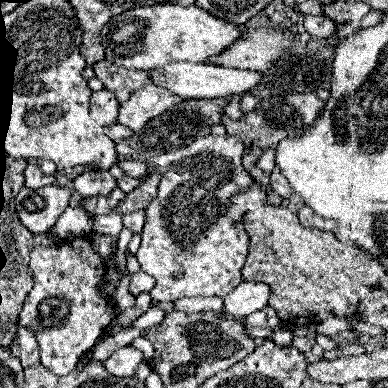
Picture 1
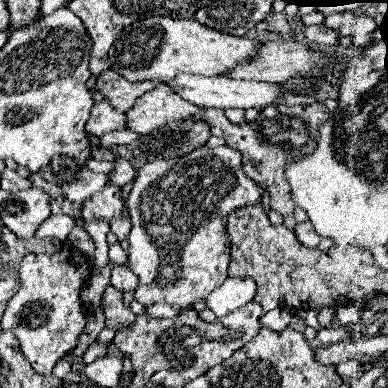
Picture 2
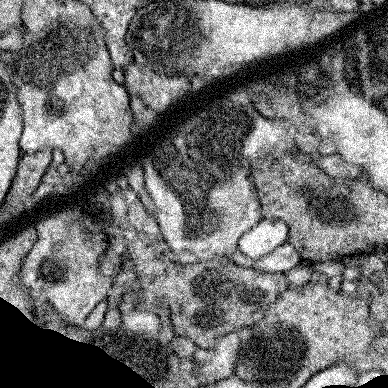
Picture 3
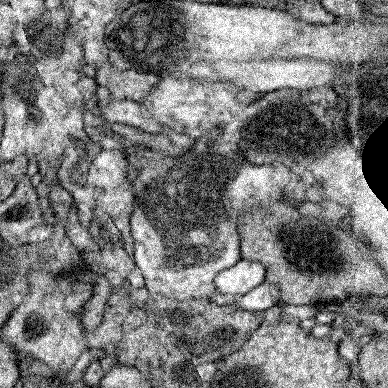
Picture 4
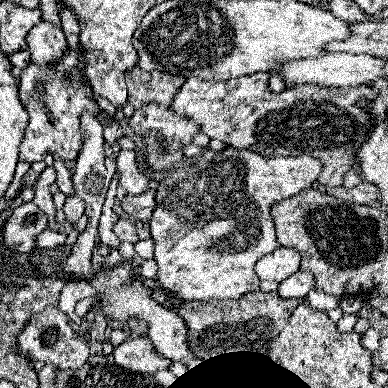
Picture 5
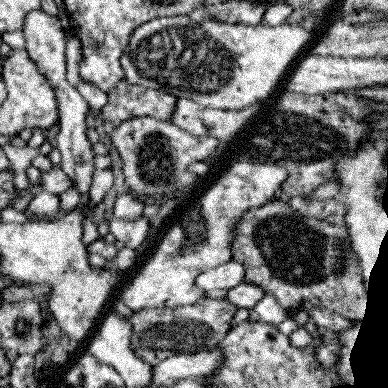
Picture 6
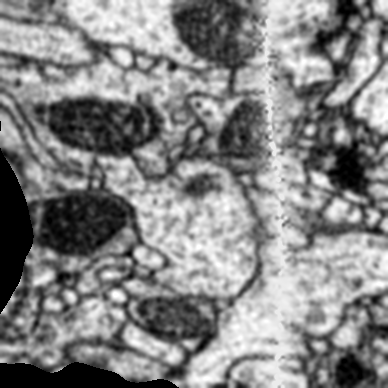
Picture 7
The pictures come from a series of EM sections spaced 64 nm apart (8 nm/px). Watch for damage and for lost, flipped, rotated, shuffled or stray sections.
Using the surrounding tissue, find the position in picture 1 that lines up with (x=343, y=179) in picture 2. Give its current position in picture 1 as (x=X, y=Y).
(x=346, y=164)

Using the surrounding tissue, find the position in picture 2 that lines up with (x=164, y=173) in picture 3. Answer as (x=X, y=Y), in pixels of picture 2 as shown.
(x=149, y=231)

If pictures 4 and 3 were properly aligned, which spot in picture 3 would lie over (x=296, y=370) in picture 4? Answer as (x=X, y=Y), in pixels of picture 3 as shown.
(x=330, y=329)

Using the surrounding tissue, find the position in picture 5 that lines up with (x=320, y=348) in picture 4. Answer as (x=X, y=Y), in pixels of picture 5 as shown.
(x=343, y=340)

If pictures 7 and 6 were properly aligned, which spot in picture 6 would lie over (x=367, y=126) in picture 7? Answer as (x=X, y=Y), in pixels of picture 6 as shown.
(x=30, y=121)

